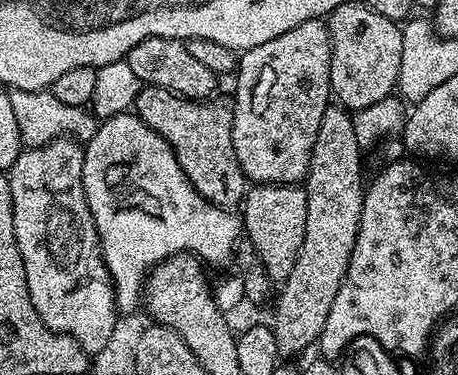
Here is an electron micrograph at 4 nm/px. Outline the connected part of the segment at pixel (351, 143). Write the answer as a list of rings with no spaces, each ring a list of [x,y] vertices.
[[[331,103],[325,108],[323,123],[319,123],[309,174],[303,182],[307,195],[307,231],[303,231],[303,247],[299,247],[291,275],[287,275],[280,286],[277,310],[271,320],[275,347],[282,358],[292,358],[289,357],[292,353],[301,353],[308,345],[316,346],[323,323],[327,323],[327,315],[331,315],[331,303],[335,303],[335,295],[339,295],[339,287],[347,275],[367,188],[366,182],[361,182],[361,153],[363,146],[355,135],[350,110]]]

